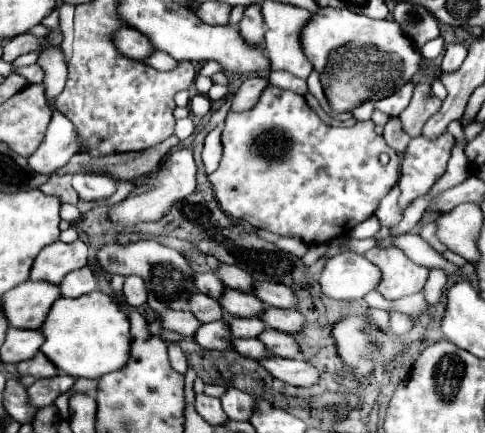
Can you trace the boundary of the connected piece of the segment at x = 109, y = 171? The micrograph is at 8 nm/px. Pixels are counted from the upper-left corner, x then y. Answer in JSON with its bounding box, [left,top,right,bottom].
[57,136,179,182]

